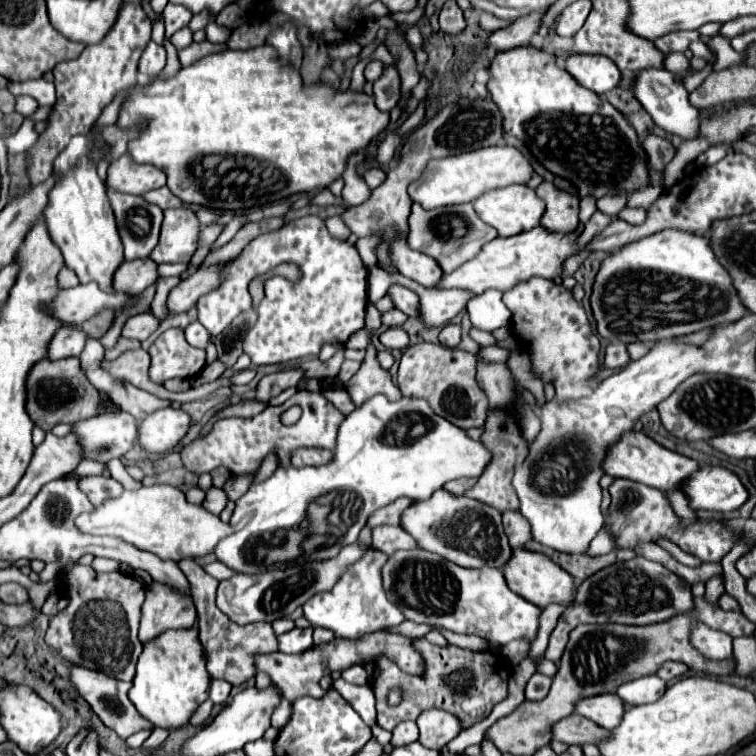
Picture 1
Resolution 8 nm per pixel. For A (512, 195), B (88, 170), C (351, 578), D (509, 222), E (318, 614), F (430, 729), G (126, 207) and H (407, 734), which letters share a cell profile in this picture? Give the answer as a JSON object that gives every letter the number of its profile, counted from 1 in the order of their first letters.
{"A":1,"B":2,"C":3,"D":1,"E":3,"F":4,"G":5,"H":6}

